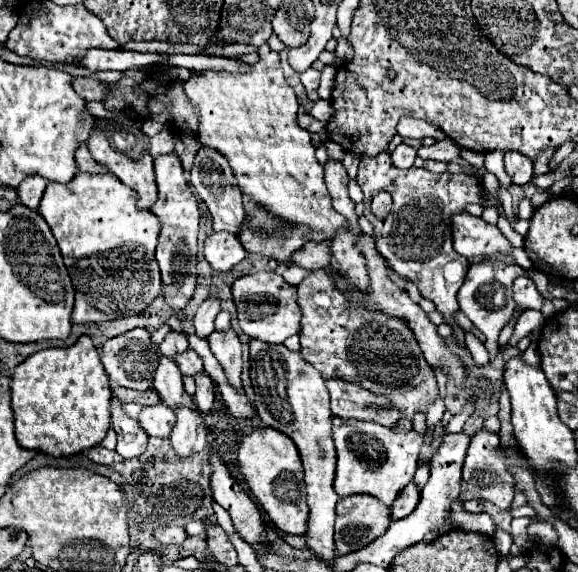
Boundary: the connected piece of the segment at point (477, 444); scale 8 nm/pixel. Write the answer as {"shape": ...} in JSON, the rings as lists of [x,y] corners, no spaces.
{"shape":[[[484,428],[478,430],[478,434],[472,438],[470,448],[466,452],[466,460],[464,460],[464,468],[462,468],[462,480],[468,486],[468,494],[472,498],[480,498],[480,500],[488,500],[492,504],[496,504],[502,510],[510,508],[510,502],[514,498],[514,478],[510,476],[510,472],[506,470],[504,462],[500,462],[500,458],[496,456],[496,446],[500,444],[498,434],[486,432]]]}

